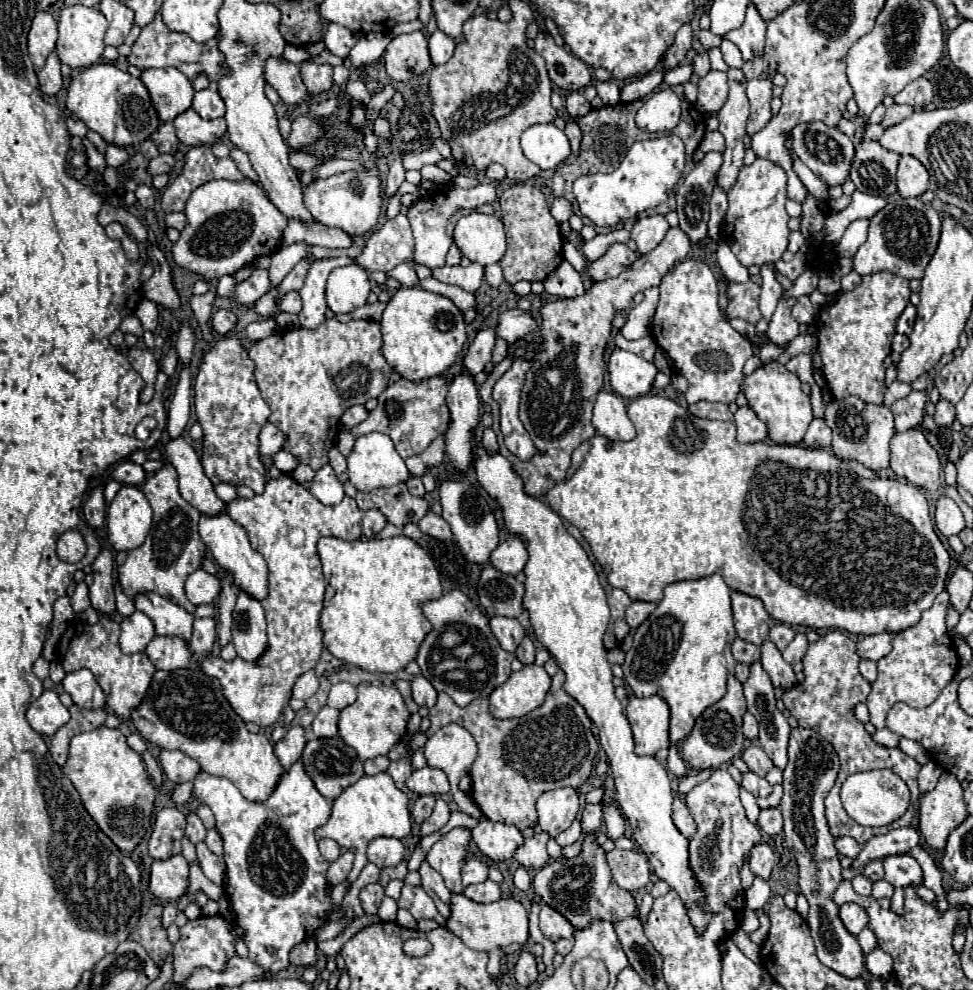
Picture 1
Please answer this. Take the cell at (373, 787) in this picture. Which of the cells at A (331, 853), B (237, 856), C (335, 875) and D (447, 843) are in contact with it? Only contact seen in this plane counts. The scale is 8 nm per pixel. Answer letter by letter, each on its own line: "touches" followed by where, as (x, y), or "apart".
A: touches (332, 840)
B: touches (325, 822)
C: touches (349, 849)
D: apart

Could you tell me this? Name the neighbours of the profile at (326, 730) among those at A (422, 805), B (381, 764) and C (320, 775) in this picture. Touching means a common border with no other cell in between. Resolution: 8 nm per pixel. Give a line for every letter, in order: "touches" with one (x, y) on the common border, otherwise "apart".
A: apart
B: apart
C: touches (326, 738)

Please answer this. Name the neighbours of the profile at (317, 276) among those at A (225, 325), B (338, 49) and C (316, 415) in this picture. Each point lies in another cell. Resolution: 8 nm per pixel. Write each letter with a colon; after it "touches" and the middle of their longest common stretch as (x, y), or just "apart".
A: apart
B: apart
C: touches (313, 329)

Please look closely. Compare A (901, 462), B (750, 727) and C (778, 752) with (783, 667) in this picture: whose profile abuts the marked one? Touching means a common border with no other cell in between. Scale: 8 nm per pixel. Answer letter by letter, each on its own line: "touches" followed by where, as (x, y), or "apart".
A: apart
B: apart
C: touches (767, 673)

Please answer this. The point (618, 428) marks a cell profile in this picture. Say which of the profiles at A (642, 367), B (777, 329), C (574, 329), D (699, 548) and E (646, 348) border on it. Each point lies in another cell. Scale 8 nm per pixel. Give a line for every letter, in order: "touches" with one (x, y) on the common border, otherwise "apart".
A: touches (620, 395)
B: apart
C: touches (592, 411)
D: touches (632, 424)
E: apart

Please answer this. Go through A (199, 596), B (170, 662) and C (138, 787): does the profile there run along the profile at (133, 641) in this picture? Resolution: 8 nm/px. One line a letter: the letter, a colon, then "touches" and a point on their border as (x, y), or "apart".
A: apart
B: touches (149, 642)
C: apart

